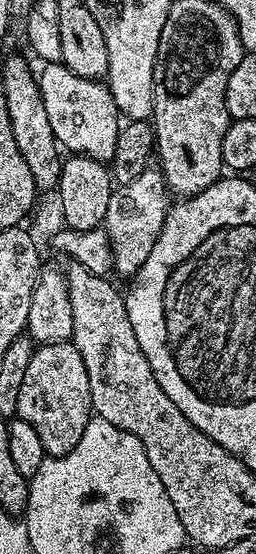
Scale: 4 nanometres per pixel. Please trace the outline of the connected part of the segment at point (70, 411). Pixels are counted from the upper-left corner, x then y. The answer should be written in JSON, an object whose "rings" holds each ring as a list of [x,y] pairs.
{"rings":[[[73,341],[35,346],[32,361],[28,361],[28,369],[24,369],[24,381],[20,385],[20,397],[16,400],[16,405],[17,418],[28,421],[28,425],[36,429],[40,445],[44,445],[47,456],[67,455],[76,449],[80,437],[84,437],[84,429],[88,429],[94,406],[92,393],[88,389],[88,369],[84,369],[84,357],[80,357]]]}

